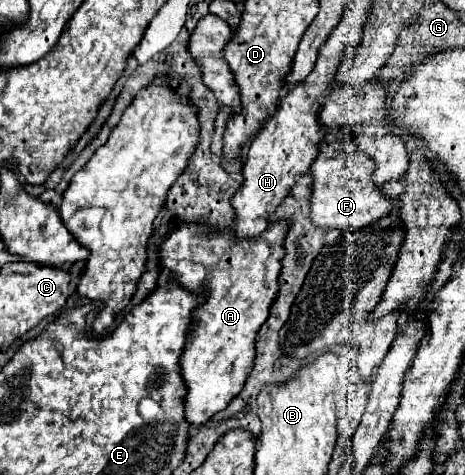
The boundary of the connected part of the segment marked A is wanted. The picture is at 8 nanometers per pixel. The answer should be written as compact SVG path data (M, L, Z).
M188 223L174 229L160 245L160 267L168 269L184 289L206 295L206 301L192 313L192 331L180 357L186 385L184 417L192 427L202 427L214 413L226 409L252 371L254 339L278 293L286 229L284 223L274 223L256 239L236 241L234 235Z

